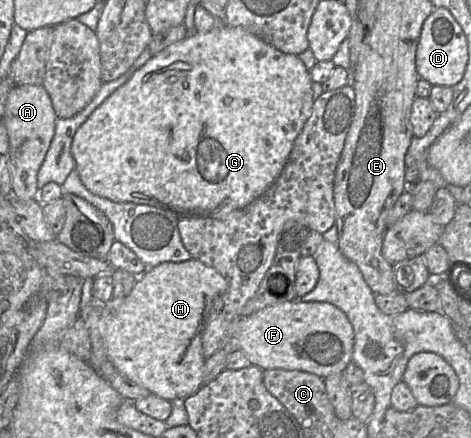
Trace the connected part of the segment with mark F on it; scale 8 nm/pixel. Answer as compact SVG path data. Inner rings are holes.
M299 299L267 306L249 316L239 316L230 325L230 340L242 350L252 365L263 370L299 370L322 379L345 370L352 361L354 332L346 314L328 302L302 302Z

